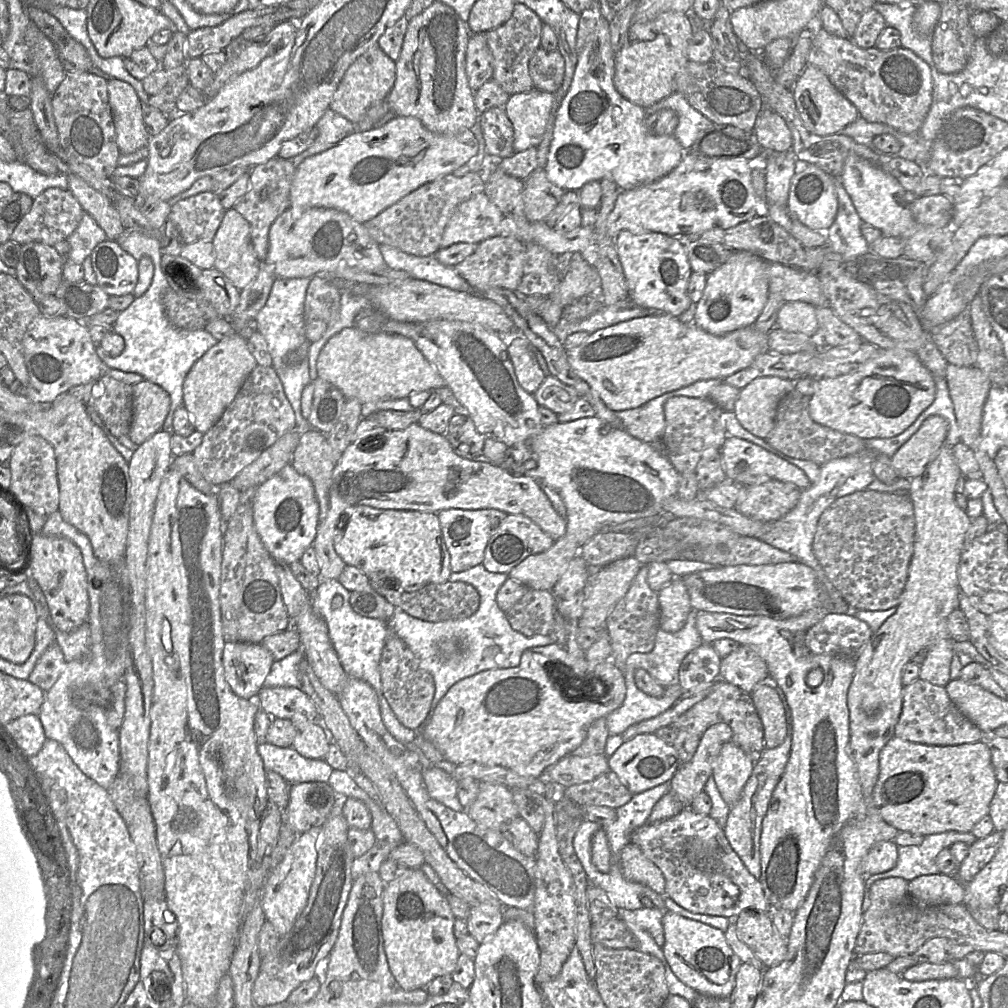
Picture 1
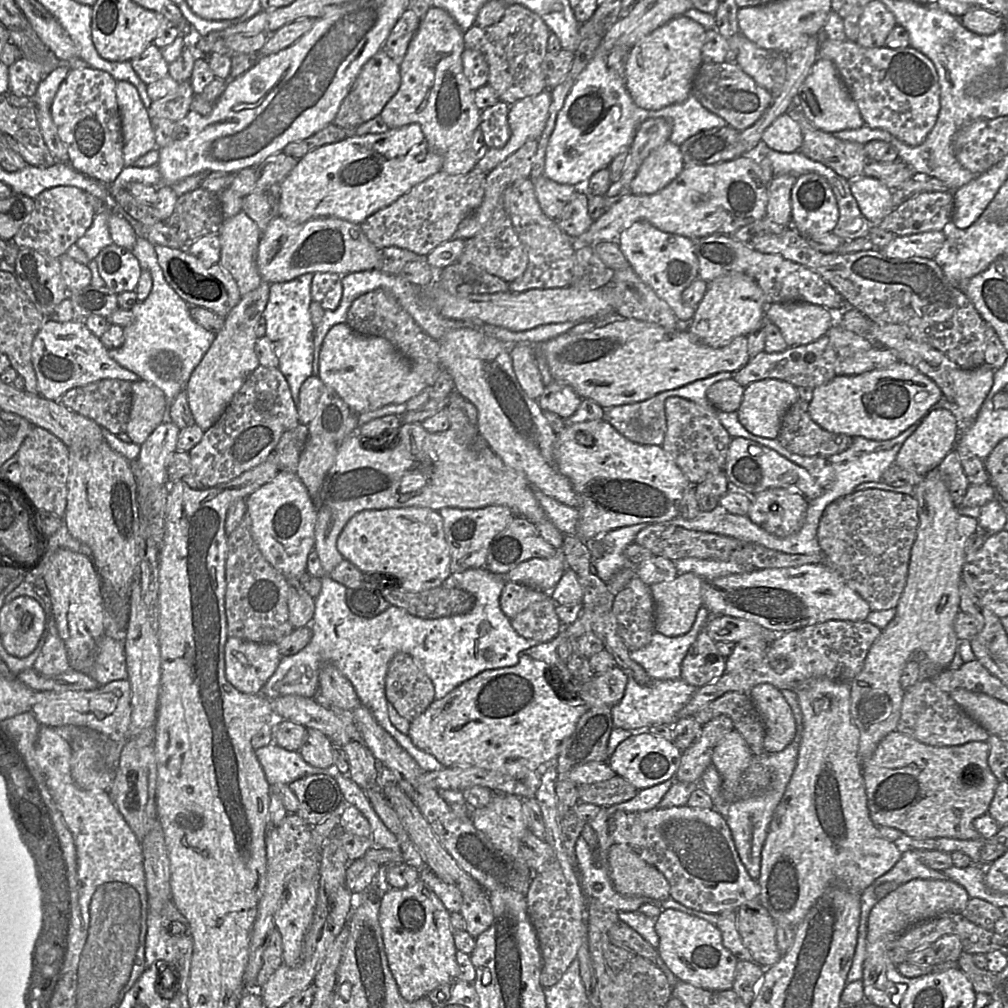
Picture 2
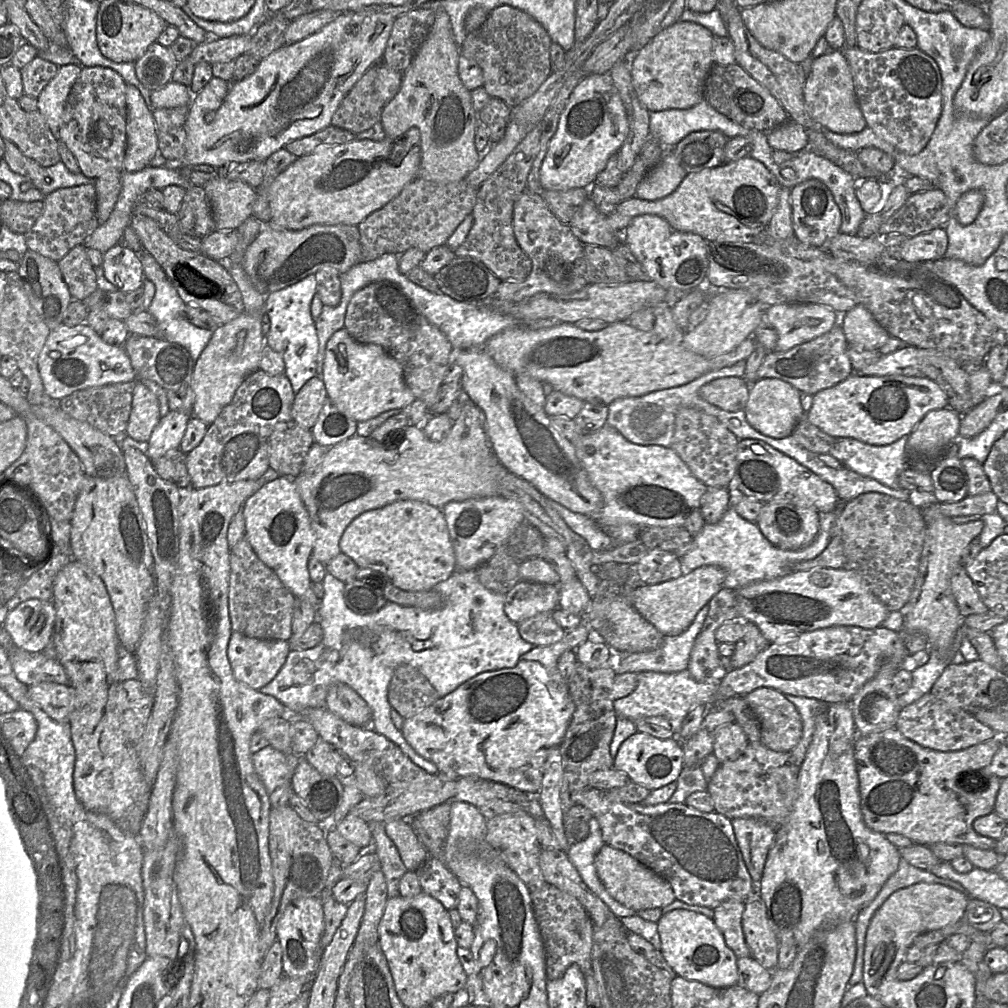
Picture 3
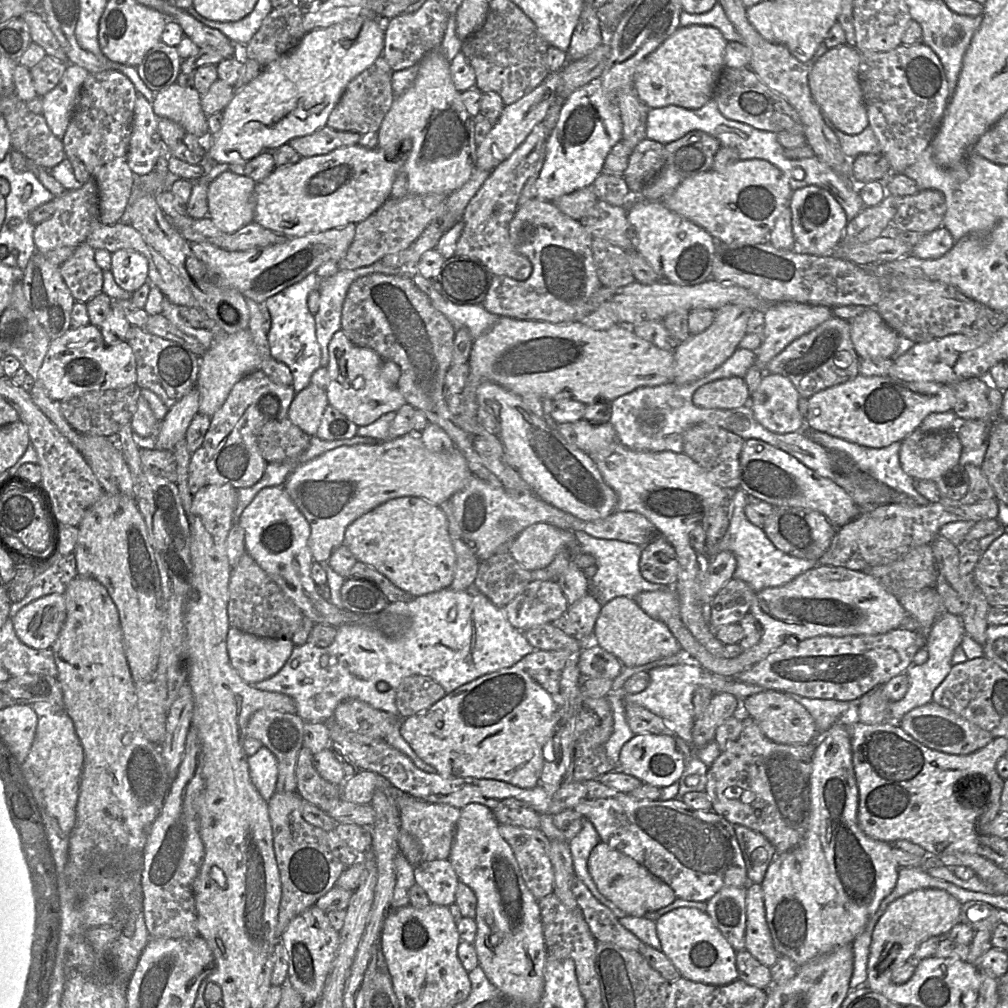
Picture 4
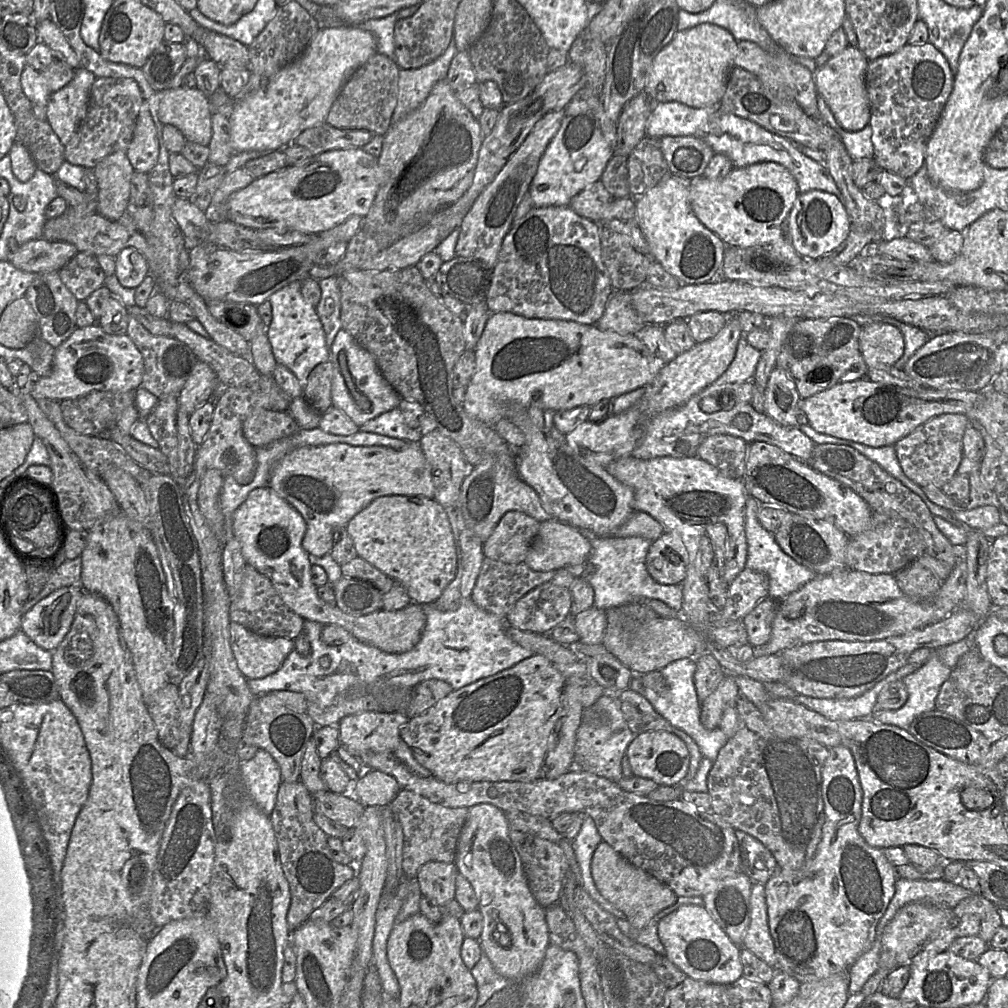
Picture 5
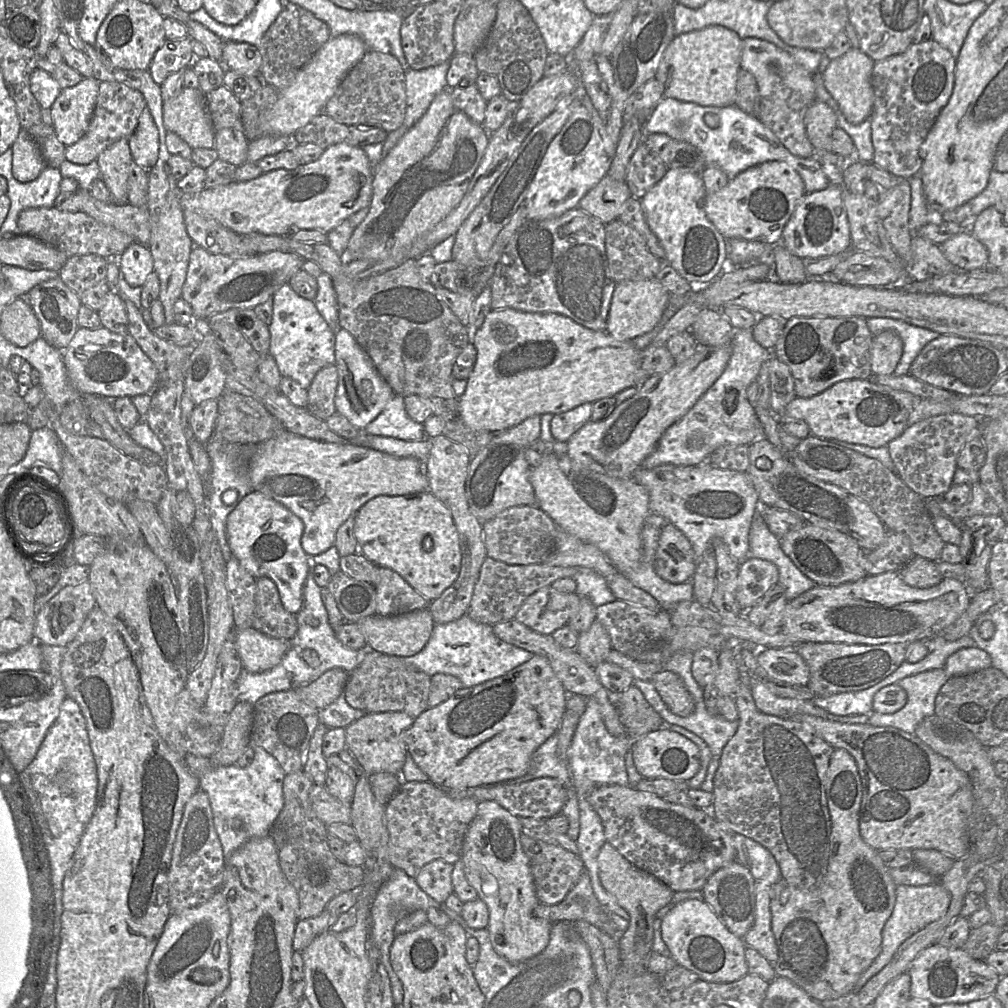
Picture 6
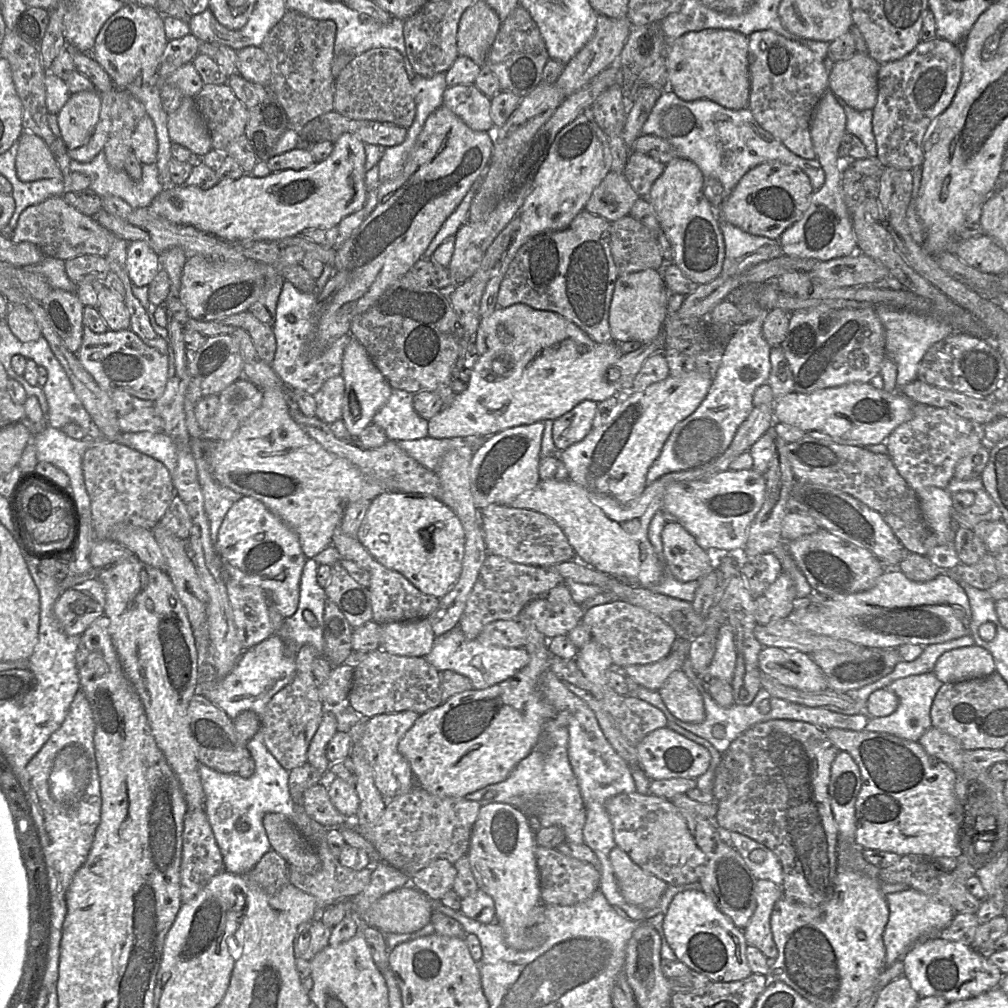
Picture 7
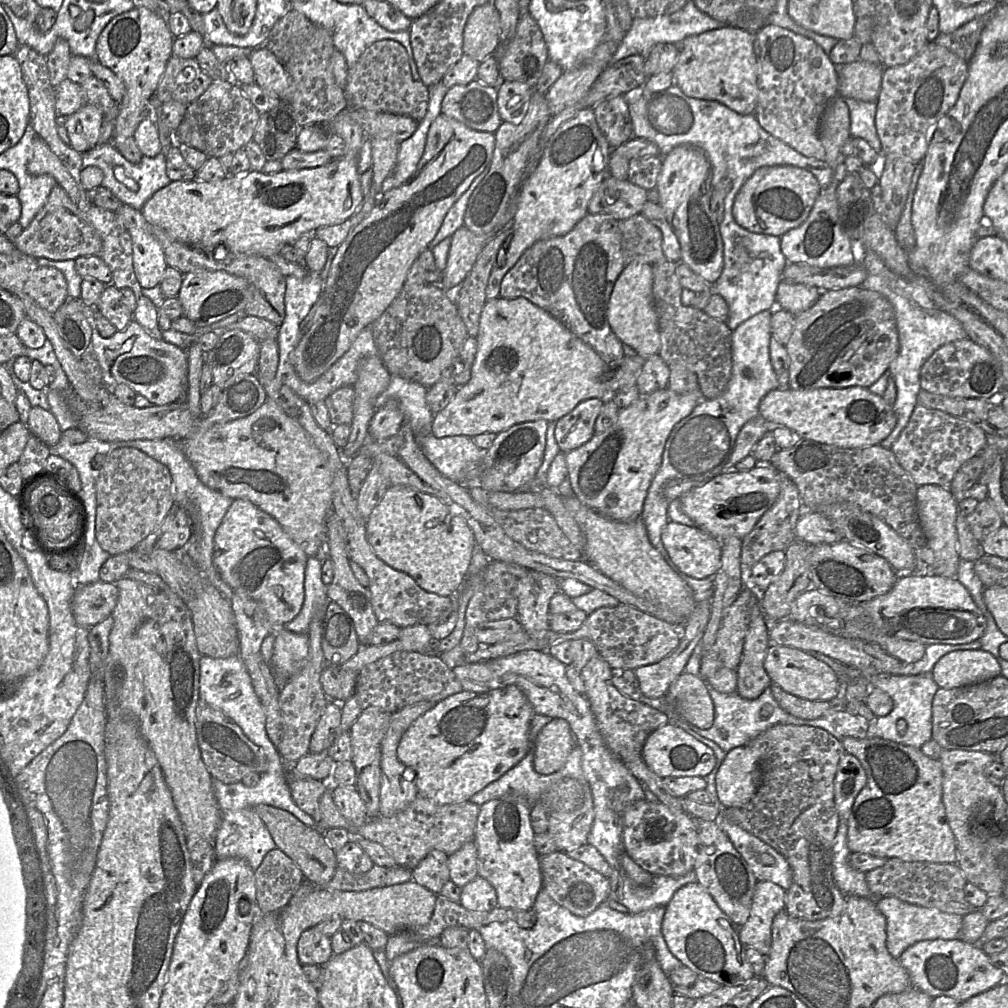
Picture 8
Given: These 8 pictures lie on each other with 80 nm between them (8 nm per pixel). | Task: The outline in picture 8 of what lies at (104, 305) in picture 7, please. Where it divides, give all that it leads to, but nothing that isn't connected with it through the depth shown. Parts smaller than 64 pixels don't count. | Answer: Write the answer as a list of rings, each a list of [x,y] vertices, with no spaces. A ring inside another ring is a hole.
[[[105,284],[97,309],[117,331],[126,329],[133,320],[133,312],[126,305],[121,290],[113,284]]]

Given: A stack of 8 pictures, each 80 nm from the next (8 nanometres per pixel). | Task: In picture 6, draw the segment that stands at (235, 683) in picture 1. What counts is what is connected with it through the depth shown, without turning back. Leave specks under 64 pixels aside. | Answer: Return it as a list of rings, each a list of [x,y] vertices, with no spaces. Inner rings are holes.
[[[254,628],[235,630],[235,642],[242,668],[252,673],[272,669],[291,647],[290,639],[272,638]]]

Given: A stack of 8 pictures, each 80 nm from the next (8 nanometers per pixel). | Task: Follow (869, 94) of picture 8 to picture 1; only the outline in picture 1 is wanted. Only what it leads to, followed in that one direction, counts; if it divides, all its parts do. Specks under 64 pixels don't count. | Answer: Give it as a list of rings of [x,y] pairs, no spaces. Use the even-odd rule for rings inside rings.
[[[808,65],[804,69],[793,86],[792,94],[803,125],[812,134],[827,136],[839,133],[859,117],[855,106],[815,66]]]

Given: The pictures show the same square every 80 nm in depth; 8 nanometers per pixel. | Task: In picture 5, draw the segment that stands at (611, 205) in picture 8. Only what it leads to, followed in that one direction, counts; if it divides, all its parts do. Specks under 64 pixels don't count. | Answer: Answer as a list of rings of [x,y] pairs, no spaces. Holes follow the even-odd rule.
[[[599,180],[575,195],[568,206],[581,217],[601,222],[607,207],[613,200],[612,195]]]

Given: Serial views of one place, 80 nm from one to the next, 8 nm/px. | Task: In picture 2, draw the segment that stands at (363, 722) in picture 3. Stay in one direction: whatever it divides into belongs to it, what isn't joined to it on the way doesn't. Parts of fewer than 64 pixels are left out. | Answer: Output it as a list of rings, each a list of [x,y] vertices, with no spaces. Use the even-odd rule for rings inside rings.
[[[325,663],[319,672],[318,698],[327,706],[353,711],[361,705],[350,681],[332,664]]]

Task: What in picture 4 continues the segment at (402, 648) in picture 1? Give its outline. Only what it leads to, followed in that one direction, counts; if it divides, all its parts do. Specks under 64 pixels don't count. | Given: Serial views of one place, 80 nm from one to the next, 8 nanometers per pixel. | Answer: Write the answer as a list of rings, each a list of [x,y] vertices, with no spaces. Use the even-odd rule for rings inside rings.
[[[412,675],[405,678],[396,690],[396,706],[402,718],[428,710],[447,693],[427,676]]]

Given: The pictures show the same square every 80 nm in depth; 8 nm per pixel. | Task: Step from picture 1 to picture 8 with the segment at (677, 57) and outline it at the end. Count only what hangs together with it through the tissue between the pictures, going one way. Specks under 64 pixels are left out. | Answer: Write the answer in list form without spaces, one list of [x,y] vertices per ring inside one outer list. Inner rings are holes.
[[[722,27],[685,38],[672,74],[675,85],[691,98],[715,100],[742,115],[755,113],[758,101],[759,62],[755,34],[735,27]]]

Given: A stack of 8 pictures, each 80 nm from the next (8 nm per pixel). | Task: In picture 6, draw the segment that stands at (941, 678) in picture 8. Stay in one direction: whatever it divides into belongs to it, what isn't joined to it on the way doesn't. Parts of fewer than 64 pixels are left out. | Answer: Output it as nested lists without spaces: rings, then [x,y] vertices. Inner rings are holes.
[[[974,647],[963,648],[950,655],[944,665],[949,677],[966,675],[992,666],[990,655]]]

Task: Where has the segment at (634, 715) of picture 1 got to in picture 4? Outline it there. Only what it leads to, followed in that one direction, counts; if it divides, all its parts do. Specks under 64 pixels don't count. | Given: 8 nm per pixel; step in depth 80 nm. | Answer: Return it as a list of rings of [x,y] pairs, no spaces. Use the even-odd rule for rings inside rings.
[[[689,658],[673,666],[656,667],[649,670],[648,674],[650,676],[649,685],[641,692],[625,694],[624,702],[640,705],[660,716],[669,724],[672,731],[689,745],[692,745],[692,729],[695,723],[693,695],[698,686],[707,686],[714,694],[732,694],[739,700],[761,691],[760,688],[741,682],[734,677],[725,677],[711,673]]]

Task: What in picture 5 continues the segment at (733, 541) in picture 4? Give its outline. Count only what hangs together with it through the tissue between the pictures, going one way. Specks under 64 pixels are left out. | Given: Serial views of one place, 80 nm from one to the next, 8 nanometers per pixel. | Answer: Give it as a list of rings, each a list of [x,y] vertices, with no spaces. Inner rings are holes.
[[[747,497],[745,504],[747,560],[745,567],[765,574],[769,580],[768,596],[774,600],[779,600],[798,590],[808,581],[812,580],[816,574],[785,554],[777,544],[774,533],[762,527],[757,518],[760,505],[761,504],[753,497]]]

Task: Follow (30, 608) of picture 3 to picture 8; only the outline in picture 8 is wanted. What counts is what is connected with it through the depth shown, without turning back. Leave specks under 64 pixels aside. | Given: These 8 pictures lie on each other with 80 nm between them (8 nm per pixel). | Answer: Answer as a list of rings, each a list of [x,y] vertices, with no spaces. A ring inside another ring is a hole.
[[[97,581],[76,587],[71,610],[77,625],[92,628],[111,616],[118,600],[119,591],[115,583]]]

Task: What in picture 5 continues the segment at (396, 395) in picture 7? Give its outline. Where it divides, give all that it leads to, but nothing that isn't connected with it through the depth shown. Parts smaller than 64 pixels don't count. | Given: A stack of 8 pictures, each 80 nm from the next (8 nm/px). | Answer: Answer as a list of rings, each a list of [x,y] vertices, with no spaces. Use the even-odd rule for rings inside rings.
[[[399,407],[385,412],[360,426],[360,431],[403,439],[408,442],[420,442],[422,437],[419,428],[410,428],[405,423],[404,416]]]

